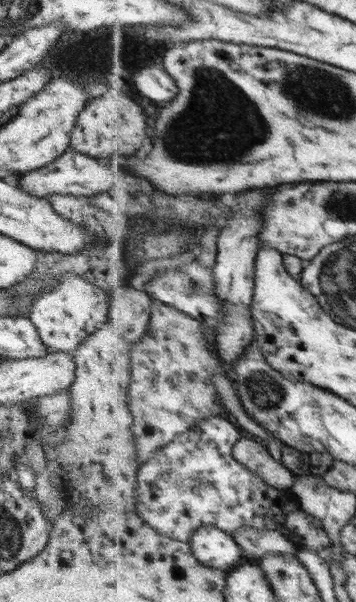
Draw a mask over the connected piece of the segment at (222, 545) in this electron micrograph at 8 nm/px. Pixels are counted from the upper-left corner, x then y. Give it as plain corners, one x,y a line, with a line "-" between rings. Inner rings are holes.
211,524
193,533
191,548
202,563
225,572
245,561
244,550
234,535

